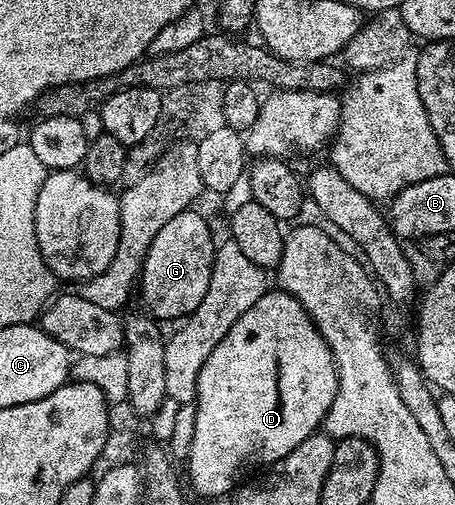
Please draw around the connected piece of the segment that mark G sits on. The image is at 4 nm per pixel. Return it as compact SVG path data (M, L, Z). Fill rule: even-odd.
M192 208L173 216L157 232L143 257L139 277L141 298L144 309L158 321L178 321L192 314L209 288L217 248L206 220L197 211Z

